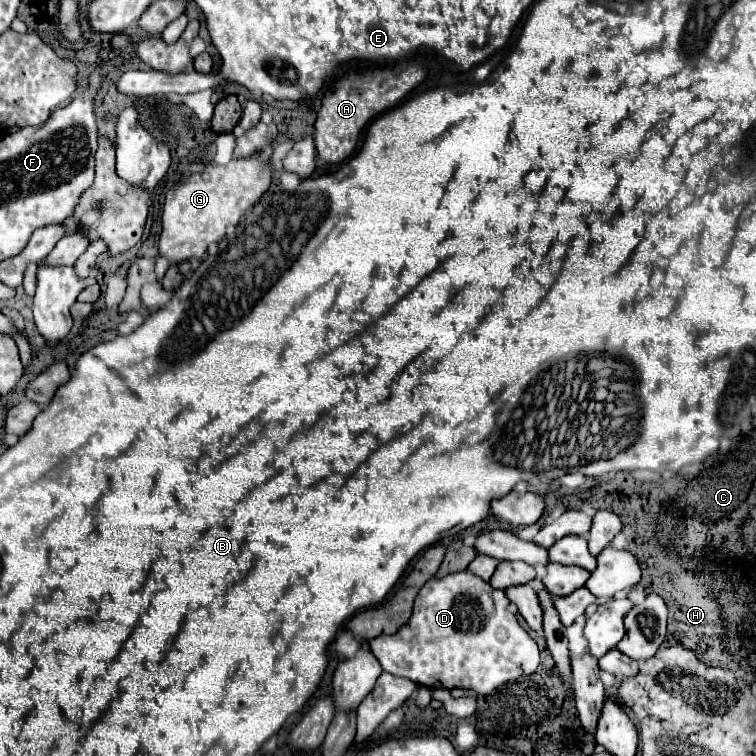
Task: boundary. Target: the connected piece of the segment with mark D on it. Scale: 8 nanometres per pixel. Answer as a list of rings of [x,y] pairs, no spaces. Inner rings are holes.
[[[468,571],[450,573],[442,579],[432,577],[418,593],[410,623],[394,635],[380,635],[370,641],[374,657],[382,669],[406,677],[432,689],[472,689],[490,695],[500,685],[528,677],[540,665],[536,641],[508,611],[504,591],[490,587],[484,579]],[[476,603],[482,609],[482,627],[476,631]]]

